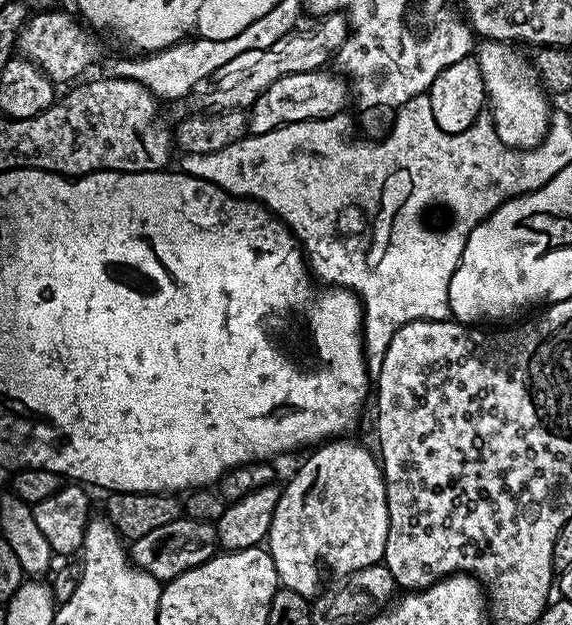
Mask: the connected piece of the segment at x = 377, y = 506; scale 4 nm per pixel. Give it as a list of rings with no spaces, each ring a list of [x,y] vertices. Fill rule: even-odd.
[[[350,437],[323,442],[309,452],[311,455],[299,465],[298,472],[284,483],[280,501],[276,501],[276,513],[272,513],[268,536],[268,550],[282,587],[313,600],[320,591],[322,567],[335,571],[340,577],[347,577],[356,570],[376,566],[385,560],[388,541],[386,479],[382,476],[379,456],[371,451],[353,443]]]

